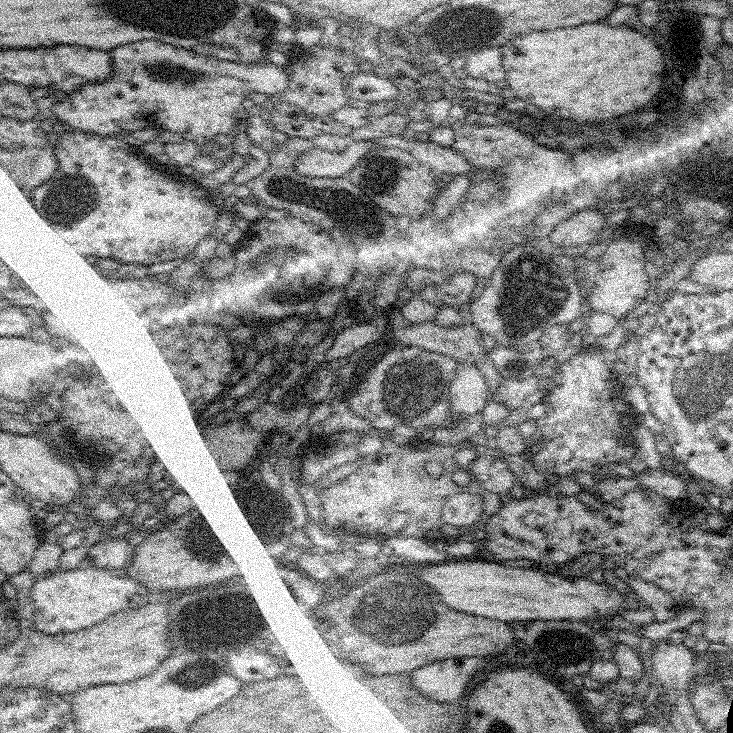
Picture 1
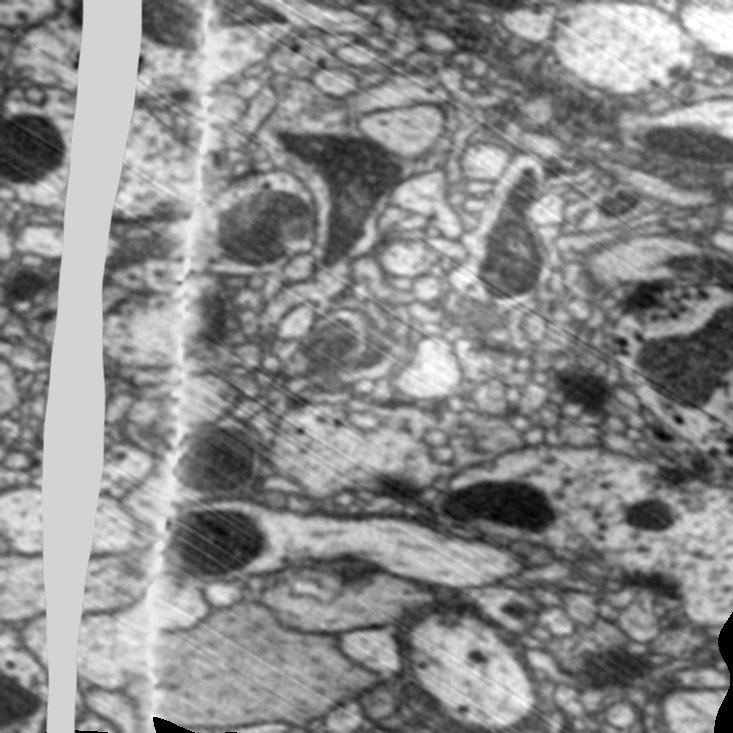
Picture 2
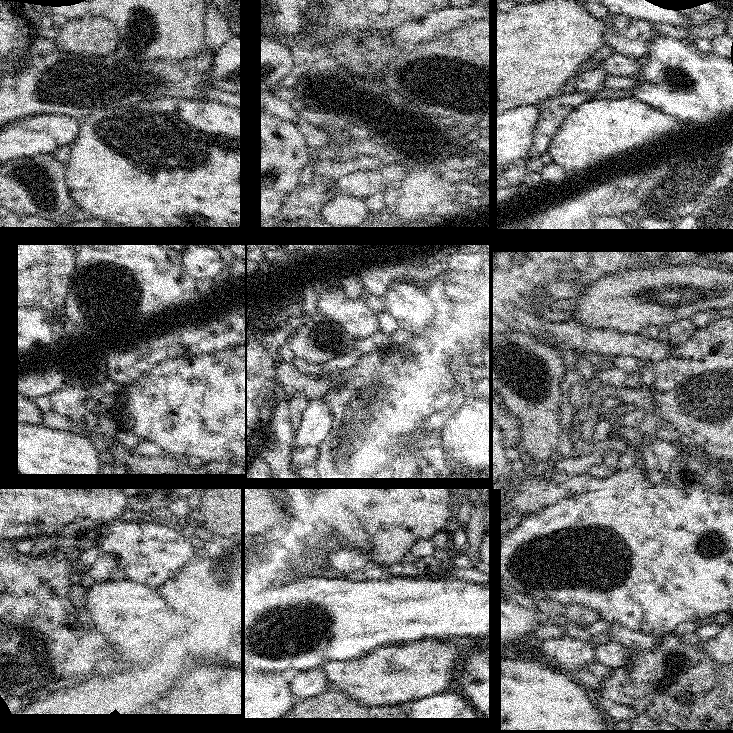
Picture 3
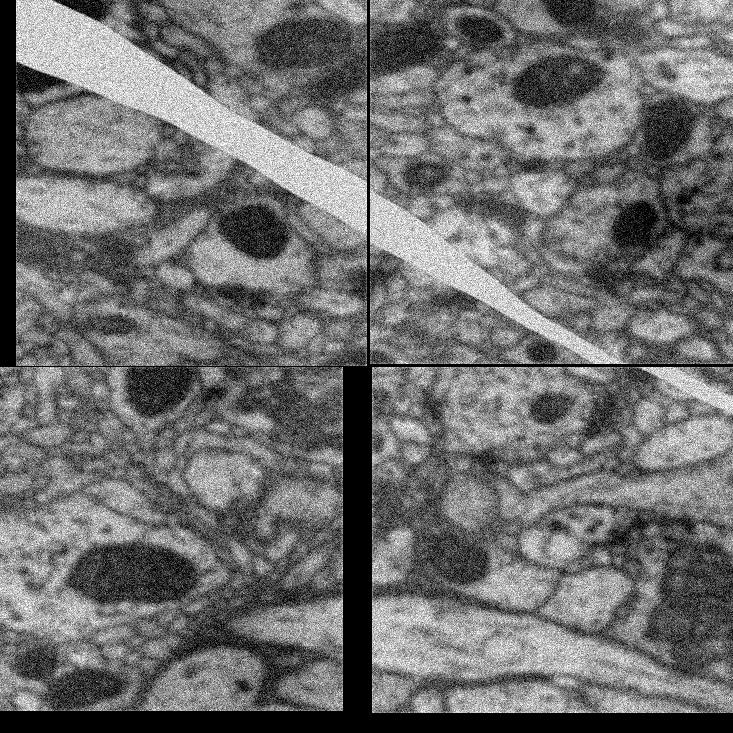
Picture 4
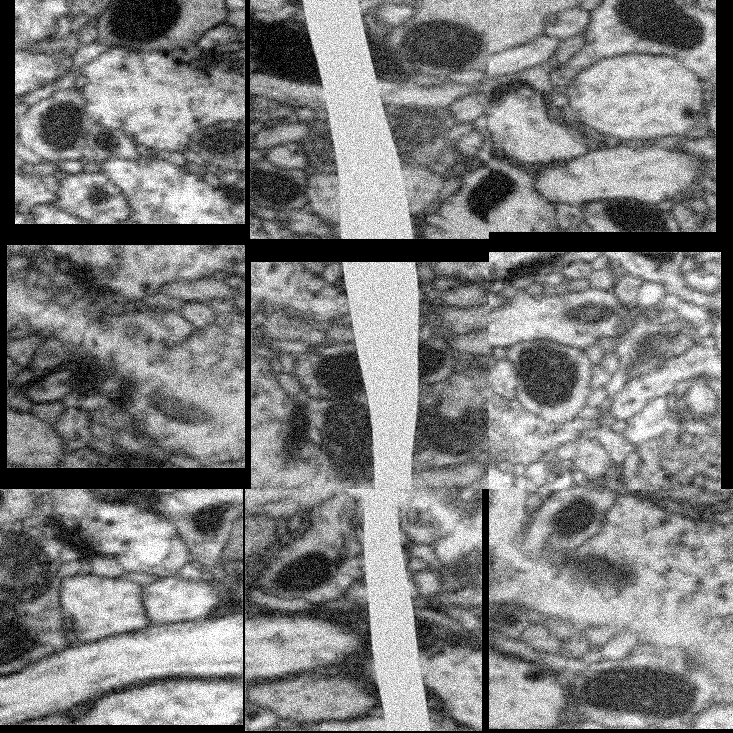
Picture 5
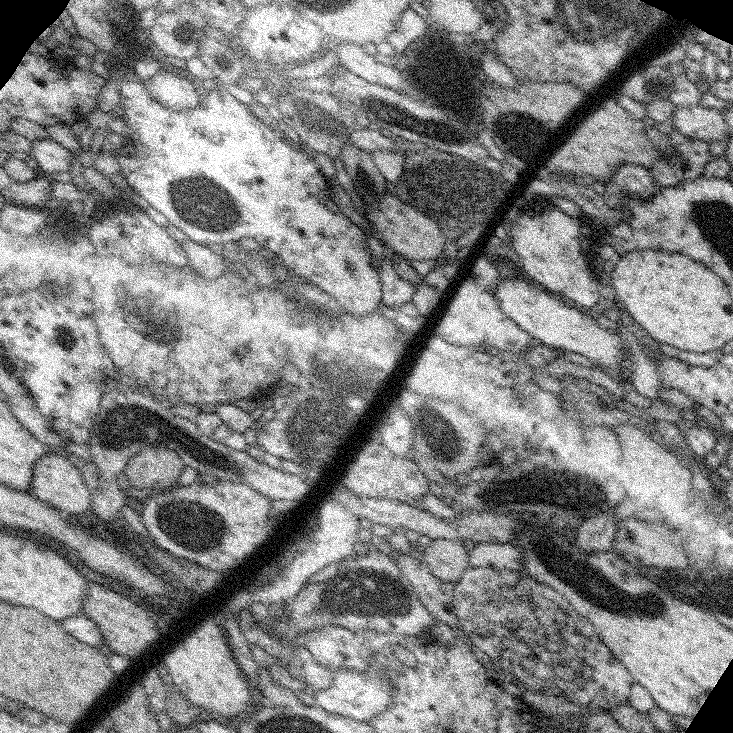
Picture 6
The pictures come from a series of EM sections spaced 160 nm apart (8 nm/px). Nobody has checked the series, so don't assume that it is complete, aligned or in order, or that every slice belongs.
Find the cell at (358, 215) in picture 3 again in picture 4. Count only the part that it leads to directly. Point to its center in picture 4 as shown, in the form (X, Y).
(407, 145)

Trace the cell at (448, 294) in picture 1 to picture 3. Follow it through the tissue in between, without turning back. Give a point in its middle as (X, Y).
(408, 303)

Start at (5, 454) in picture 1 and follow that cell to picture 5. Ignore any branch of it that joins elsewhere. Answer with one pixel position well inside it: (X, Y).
(15, 436)

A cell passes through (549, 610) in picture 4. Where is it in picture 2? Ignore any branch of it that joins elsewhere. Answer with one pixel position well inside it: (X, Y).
(33, 521)

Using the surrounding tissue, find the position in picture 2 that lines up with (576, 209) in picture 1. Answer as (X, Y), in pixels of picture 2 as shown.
(565, 184)

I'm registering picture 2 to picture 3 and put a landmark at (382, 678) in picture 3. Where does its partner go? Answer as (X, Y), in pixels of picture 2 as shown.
(291, 605)

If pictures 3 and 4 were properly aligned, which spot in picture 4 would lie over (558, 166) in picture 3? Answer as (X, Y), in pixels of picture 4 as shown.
(159, 147)

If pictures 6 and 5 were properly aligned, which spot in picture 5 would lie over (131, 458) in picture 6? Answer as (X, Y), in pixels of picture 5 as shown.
(220, 547)

